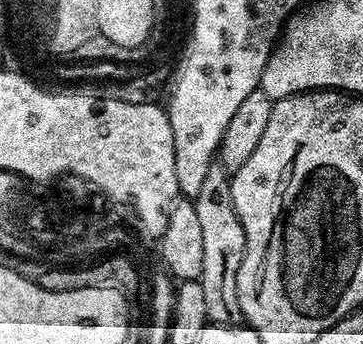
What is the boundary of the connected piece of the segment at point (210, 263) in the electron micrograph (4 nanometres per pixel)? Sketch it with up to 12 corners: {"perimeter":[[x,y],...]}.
{"perimeter":[[213,165],[193,202],[211,323],[244,322],[237,273],[245,229],[228,168]]}

